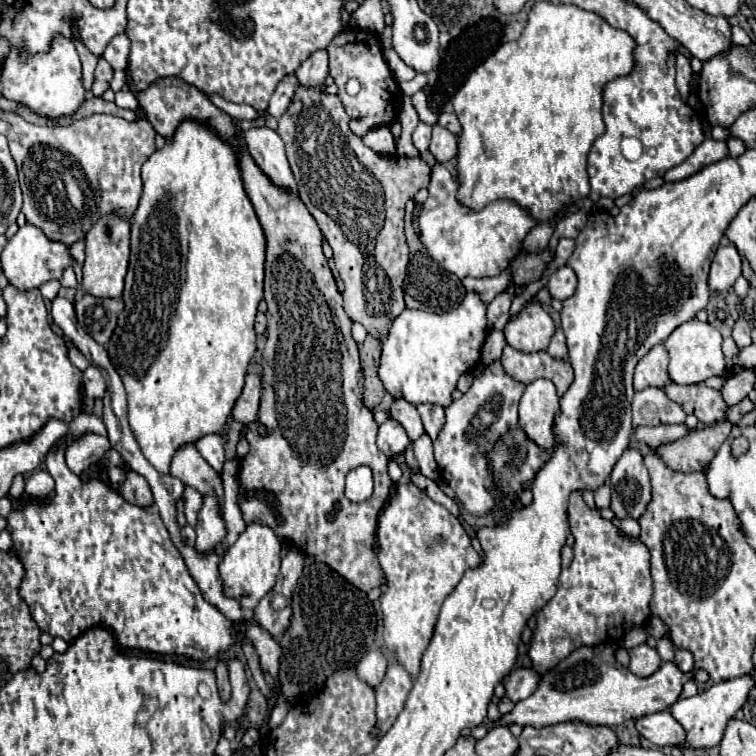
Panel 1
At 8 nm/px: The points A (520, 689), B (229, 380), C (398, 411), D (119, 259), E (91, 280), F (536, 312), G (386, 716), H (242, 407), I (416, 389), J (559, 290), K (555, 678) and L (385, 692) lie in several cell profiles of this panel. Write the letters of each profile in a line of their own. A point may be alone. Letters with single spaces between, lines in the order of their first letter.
A
B
C
D E
F
G L
H
I
J
K

